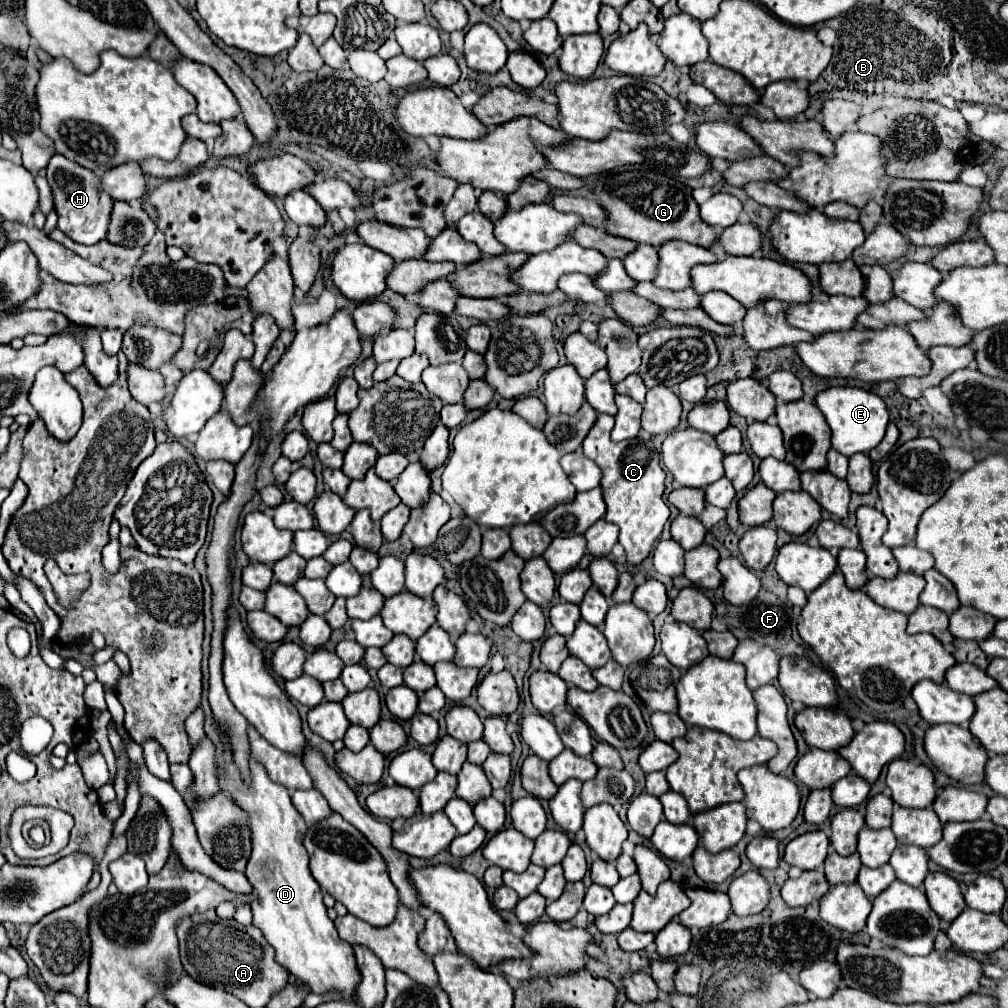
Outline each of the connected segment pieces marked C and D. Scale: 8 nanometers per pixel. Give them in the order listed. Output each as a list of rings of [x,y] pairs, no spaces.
[[[599,415],[597,423],[591,427],[589,435],[583,441],[583,453],[585,457],[593,459],[603,471],[601,491],[607,503],[605,519],[621,529],[619,543],[625,547],[627,561],[631,565],[639,565],[643,559],[649,557],[655,541],[663,531],[665,521],[669,519],[669,507],[663,501],[665,471],[659,465],[661,453],[653,447],[649,439],[647,443],[639,437],[621,443],[611,441],[613,423],[615,419],[611,415]]]
[[[221,735],[221,739],[227,747],[225,749],[227,765],[225,765],[225,775],[219,779],[219,785],[225,793],[229,793],[249,813],[249,825],[251,825],[251,833],[253,833],[253,851],[251,851],[251,859],[249,859],[247,871],[245,871],[247,879],[251,881],[251,885],[255,889],[255,895],[259,897],[259,903],[251,905],[253,925],[263,931],[265,939],[275,949],[277,963],[281,967],[285,967],[291,975],[295,975],[303,985],[307,985],[311,993],[323,995],[323,993],[337,991],[337,993],[341,993],[343,1001],[353,1001],[355,989],[361,983],[361,973],[357,969],[353,947],[339,939],[333,921],[327,917],[327,907],[323,905],[321,887],[309,871],[309,855],[303,847],[303,837],[307,831],[303,817],[299,817],[299,811],[293,807],[287,789],[283,785],[271,783],[271,779],[267,779],[267,771],[261,765],[255,765],[255,761],[251,761],[251,781],[245,783],[243,777],[239,777],[235,763],[231,761],[231,749],[229,749],[227,737]]]

